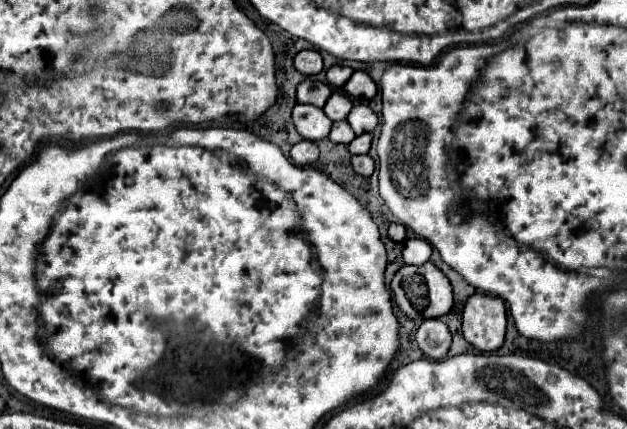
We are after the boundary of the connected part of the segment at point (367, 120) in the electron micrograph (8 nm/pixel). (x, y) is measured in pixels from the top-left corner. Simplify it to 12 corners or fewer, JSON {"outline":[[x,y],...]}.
{"outline":[[355,104],[347,116],[353,132],[373,132],[377,116],[367,104]]}

